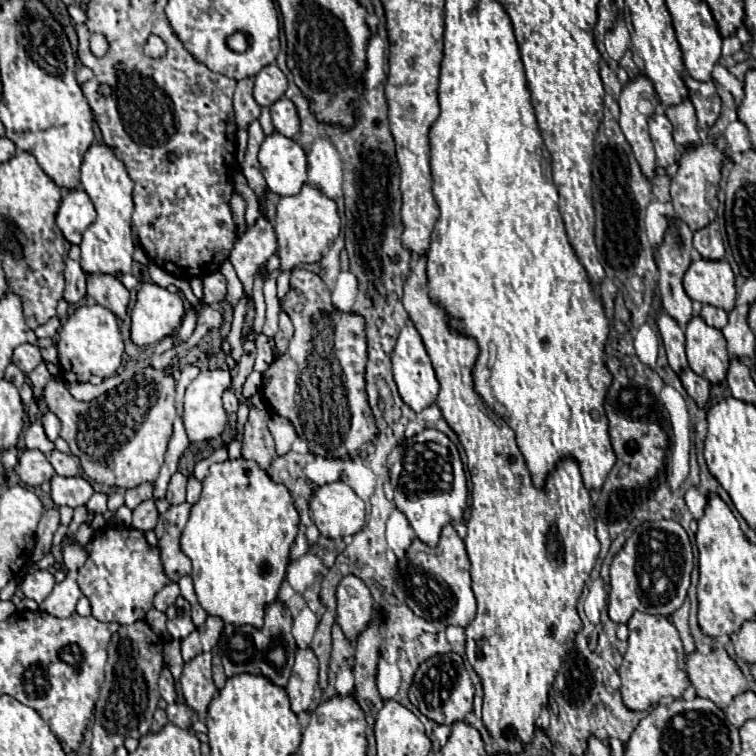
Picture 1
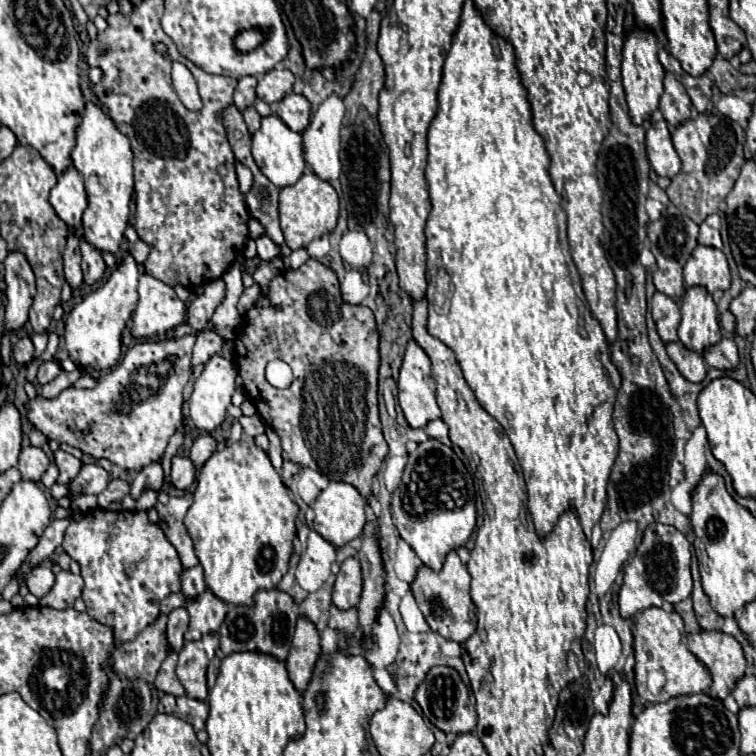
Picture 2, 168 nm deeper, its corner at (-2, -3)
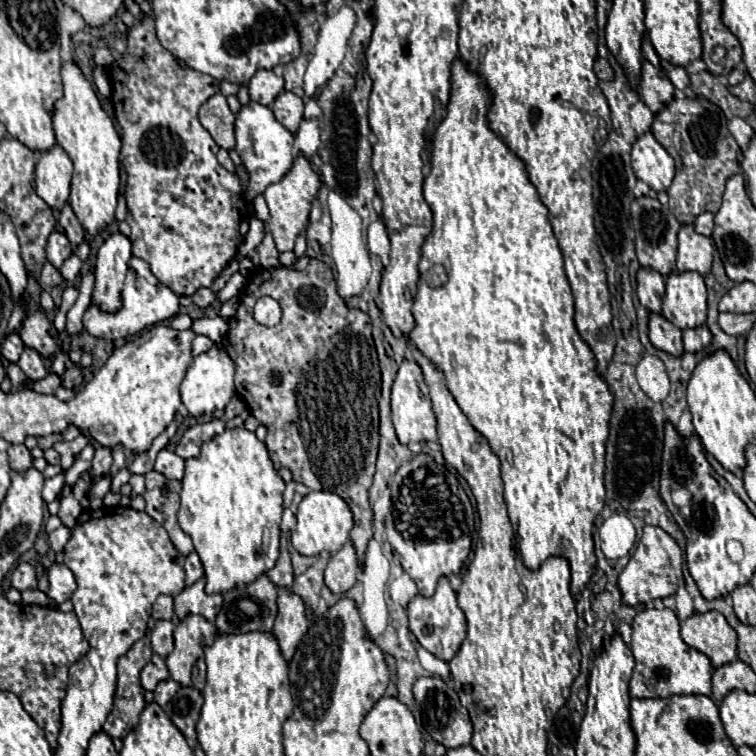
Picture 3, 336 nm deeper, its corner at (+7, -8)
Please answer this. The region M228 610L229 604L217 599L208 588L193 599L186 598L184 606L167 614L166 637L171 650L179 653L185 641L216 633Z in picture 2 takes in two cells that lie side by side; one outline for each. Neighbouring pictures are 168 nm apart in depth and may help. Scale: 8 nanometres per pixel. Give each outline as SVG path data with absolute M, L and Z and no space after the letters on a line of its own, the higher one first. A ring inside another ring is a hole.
M206 588L206 591L197 595L197 597L193 597L193 599L186 598L184 609L186 609L186 612L189 615L189 625L186 634L184 634L184 640L194 641L201 639L205 634L212 634L218 631L226 614L228 614L229 604L222 601L222 599L217 599L216 595L213 595L211 590Z
M184 606L167 614L166 637L171 650L175 651L175 653L179 653L182 646L184 646L184 634L186 634L188 625L189 615Z

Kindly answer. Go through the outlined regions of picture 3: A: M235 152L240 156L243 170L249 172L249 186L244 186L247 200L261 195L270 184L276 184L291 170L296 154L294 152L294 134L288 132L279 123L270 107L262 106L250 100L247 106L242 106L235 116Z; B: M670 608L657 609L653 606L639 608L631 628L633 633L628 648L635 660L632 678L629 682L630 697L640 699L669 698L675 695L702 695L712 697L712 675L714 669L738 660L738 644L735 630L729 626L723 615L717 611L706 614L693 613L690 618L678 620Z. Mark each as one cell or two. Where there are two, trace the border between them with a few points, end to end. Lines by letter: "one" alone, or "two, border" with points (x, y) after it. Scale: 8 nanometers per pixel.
A: one
B: two, border (680, 622), (680, 637), (688, 645), (700, 651), (710, 661), (713, 669)

